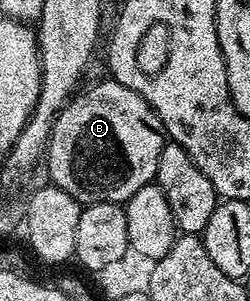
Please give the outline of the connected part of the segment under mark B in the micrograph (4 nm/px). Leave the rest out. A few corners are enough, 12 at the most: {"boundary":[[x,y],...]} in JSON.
{"boundary":[[112,77],[79,90],[44,147],[78,203],[125,204],[167,141]]}

